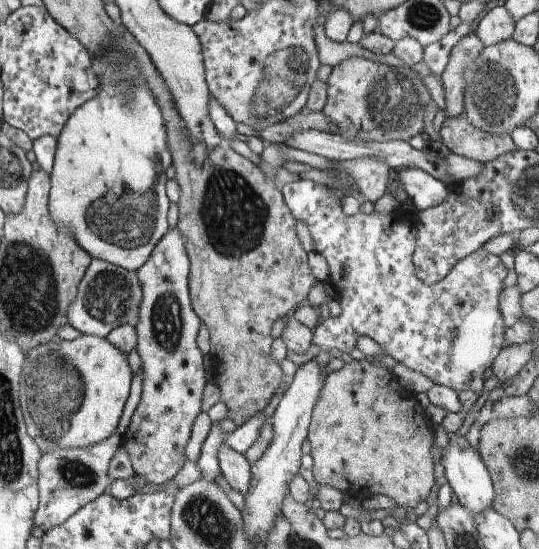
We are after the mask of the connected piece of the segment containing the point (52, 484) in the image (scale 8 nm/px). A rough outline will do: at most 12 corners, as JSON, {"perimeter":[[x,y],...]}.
{"perimeter":[[124,436],[39,458],[39,533],[102,496]]}

